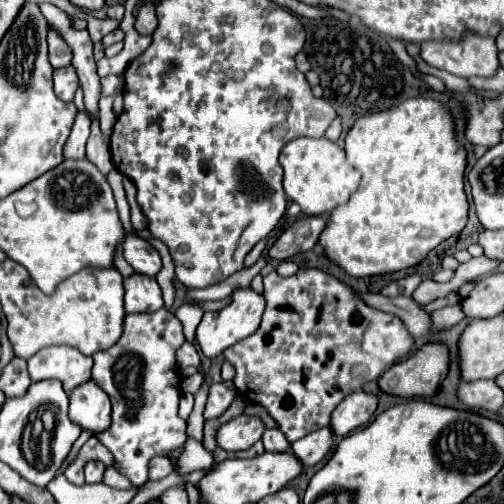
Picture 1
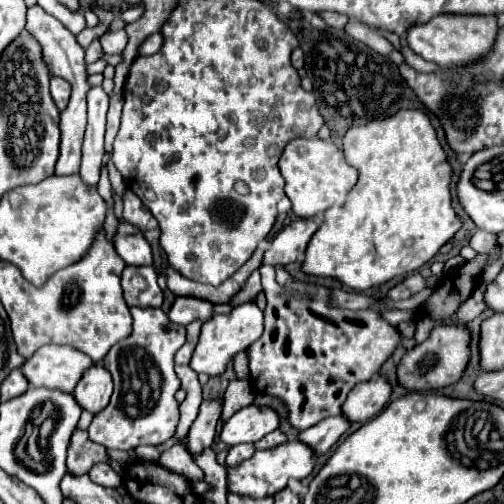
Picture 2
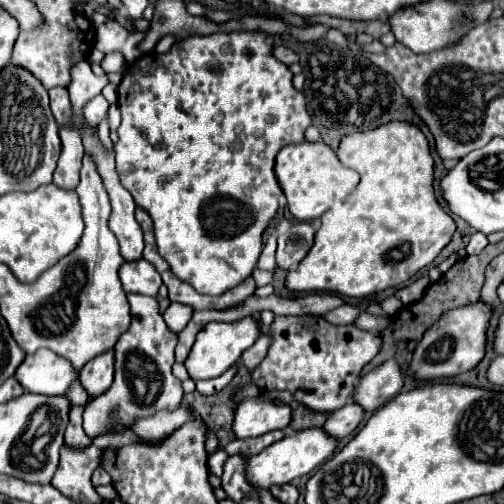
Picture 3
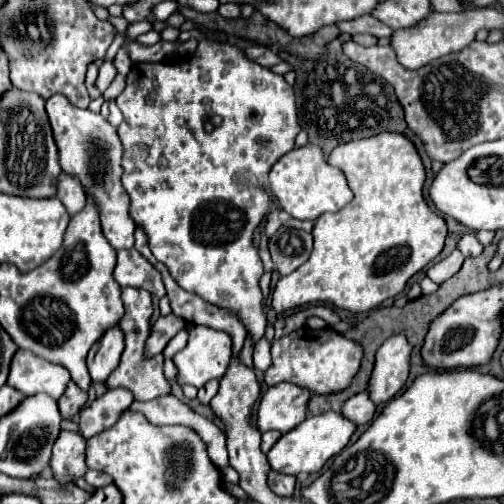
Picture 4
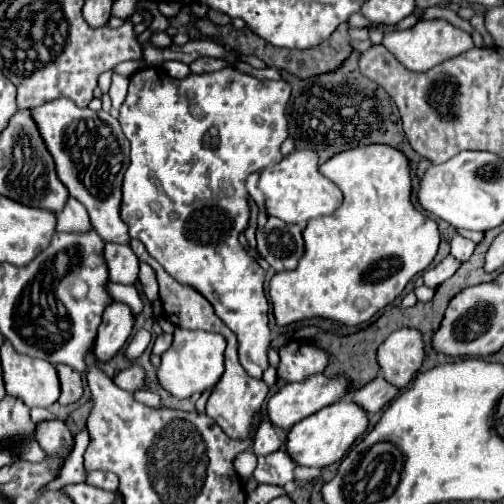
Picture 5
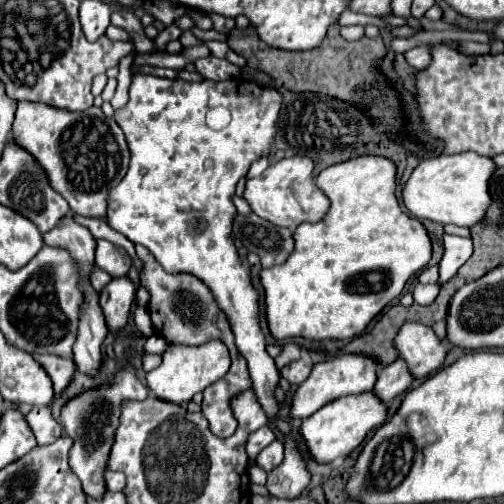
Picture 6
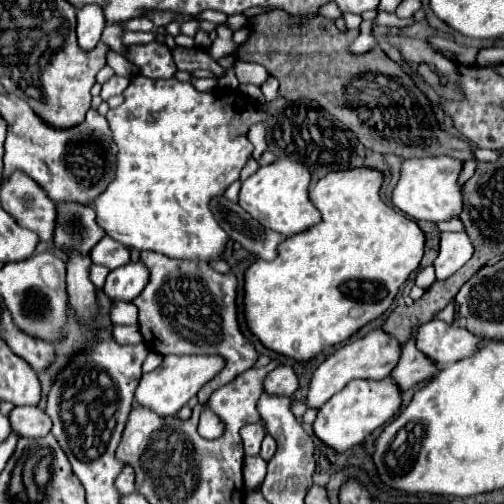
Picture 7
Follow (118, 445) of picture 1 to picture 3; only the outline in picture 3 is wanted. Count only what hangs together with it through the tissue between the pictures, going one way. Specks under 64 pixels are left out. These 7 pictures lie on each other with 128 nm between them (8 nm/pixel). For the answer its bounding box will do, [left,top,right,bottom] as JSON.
[84,294,182,438]

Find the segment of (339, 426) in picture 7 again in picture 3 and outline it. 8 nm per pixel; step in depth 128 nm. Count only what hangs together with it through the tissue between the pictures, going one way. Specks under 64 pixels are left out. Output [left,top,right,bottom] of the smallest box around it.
[248,428,340,488]

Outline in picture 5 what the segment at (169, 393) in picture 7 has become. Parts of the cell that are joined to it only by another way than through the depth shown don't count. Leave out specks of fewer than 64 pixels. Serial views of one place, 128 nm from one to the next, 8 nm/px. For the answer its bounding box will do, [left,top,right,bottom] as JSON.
[158,328,226,400]

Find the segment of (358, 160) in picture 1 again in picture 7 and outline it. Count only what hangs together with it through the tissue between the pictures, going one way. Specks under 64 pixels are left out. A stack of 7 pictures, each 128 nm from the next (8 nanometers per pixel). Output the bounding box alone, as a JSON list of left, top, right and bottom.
[244,168,424,362]

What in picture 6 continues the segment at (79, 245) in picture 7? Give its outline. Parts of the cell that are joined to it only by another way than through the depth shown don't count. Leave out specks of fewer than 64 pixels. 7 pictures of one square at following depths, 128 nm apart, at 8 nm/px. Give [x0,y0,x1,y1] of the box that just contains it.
[72,214,114,242]

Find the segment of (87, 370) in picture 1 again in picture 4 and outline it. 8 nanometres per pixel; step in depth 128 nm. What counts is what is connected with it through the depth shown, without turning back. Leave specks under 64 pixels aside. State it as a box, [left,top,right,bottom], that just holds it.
[6,350,70,400]

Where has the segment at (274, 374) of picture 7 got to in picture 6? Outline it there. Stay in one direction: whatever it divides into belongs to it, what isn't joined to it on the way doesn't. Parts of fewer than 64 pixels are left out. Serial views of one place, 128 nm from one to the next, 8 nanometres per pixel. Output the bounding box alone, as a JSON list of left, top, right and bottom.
[280,360,312,386]

